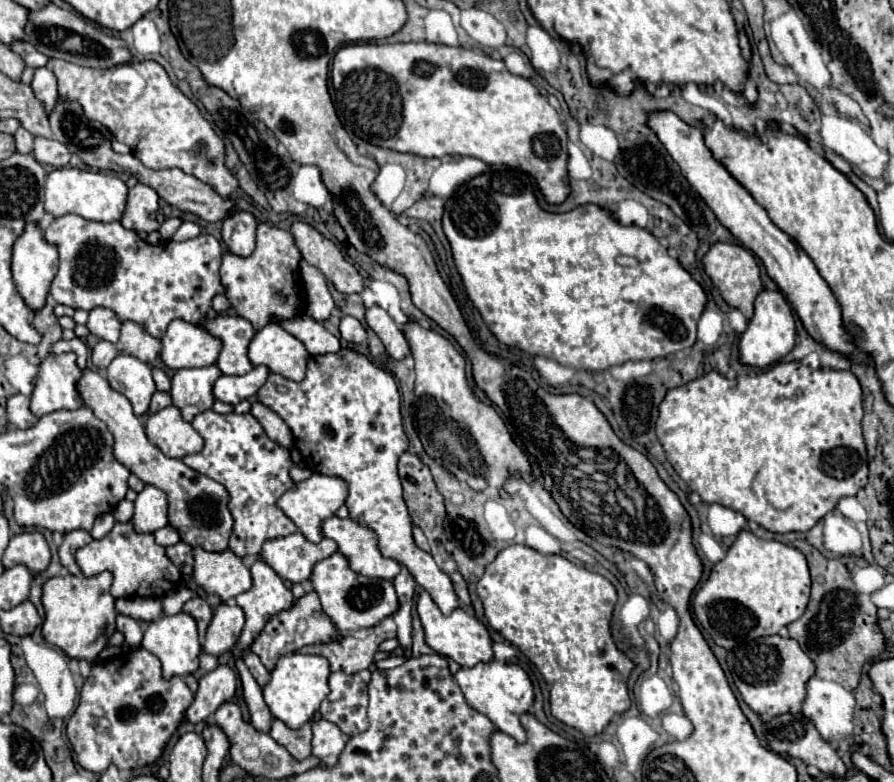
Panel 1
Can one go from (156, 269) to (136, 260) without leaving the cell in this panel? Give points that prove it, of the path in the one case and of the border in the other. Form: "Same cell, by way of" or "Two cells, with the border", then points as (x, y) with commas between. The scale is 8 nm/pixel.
Same cell, by way of (147, 260)

